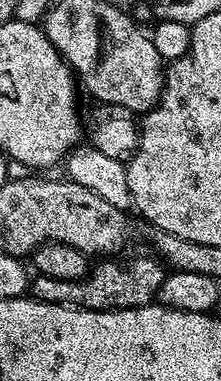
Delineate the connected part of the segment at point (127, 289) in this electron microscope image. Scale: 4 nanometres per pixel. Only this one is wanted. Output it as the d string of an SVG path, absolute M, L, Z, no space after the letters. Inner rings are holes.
M155 254L132 255L129 259L124 257L104 257L100 263L91 268L83 279L74 281L58 281L54 277L36 275L30 283L31 298L40 299L43 303L61 303L67 307L81 307L87 311L113 311L114 309L134 309L135 307L147 307L155 300L158 289L162 289L162 281L166 274L166 268Z

